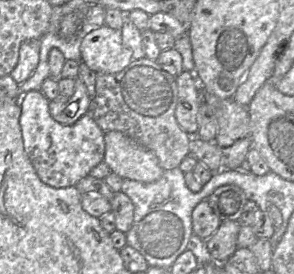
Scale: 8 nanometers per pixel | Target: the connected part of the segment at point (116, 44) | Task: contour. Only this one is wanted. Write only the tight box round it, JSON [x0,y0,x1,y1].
[80,25,133,74]

